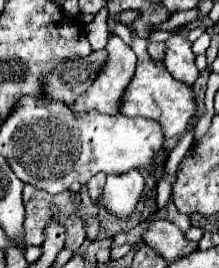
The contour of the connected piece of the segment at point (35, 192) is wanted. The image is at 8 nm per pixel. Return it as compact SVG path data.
M25 186L23 202L27 208L25 220L25 242L27 246L41 246L45 240L45 226L51 220L57 220L67 228L65 248L77 250L83 244L81 232L81 210L79 196L69 190L61 194L49 194L35 186Z

